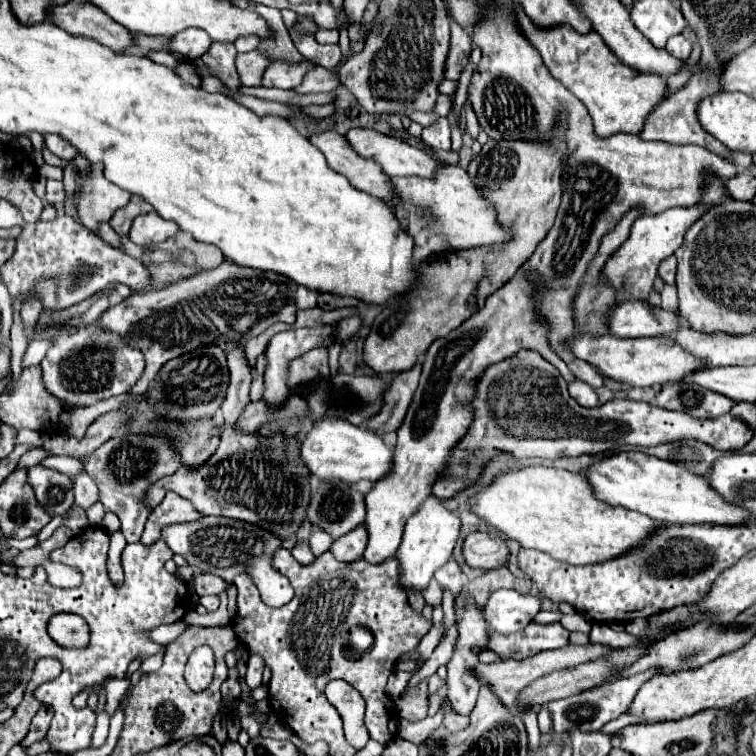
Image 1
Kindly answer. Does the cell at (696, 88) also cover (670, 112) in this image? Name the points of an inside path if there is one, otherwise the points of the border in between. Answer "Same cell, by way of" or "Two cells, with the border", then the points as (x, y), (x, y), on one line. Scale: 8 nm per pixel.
Same cell, by way of (682, 99)

